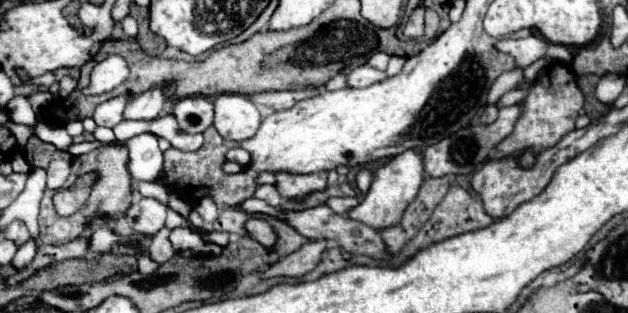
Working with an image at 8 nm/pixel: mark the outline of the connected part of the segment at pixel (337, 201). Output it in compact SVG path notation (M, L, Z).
M332 197L327 202L327 206L337 214L347 213L358 204L359 200L355 197Z

